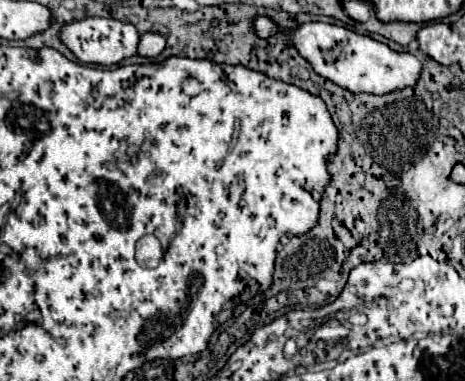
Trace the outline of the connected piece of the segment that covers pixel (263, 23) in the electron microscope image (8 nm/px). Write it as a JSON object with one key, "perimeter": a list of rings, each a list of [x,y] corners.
{"perimeter":[[[255,16],[253,22],[251,22],[251,26],[253,26],[253,32],[259,38],[271,38],[271,36],[281,34],[277,22],[273,18],[267,18],[267,16]]]}

